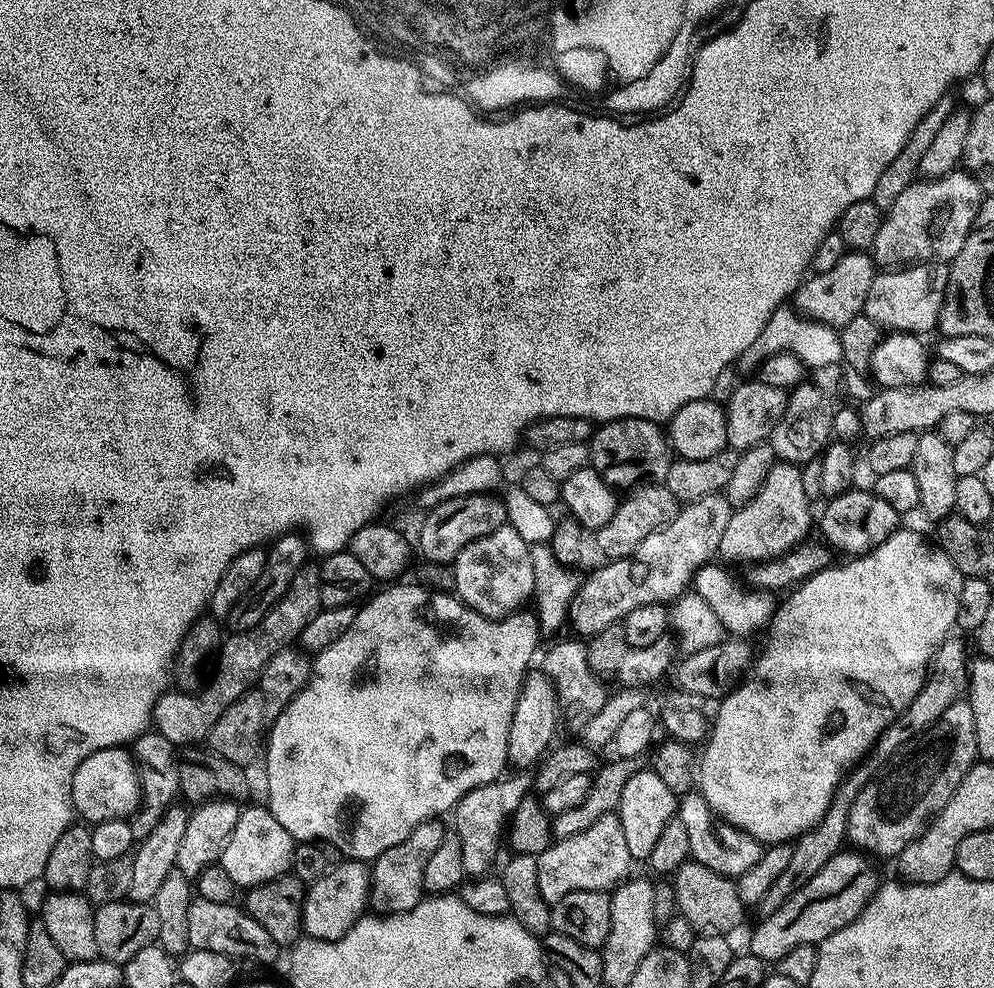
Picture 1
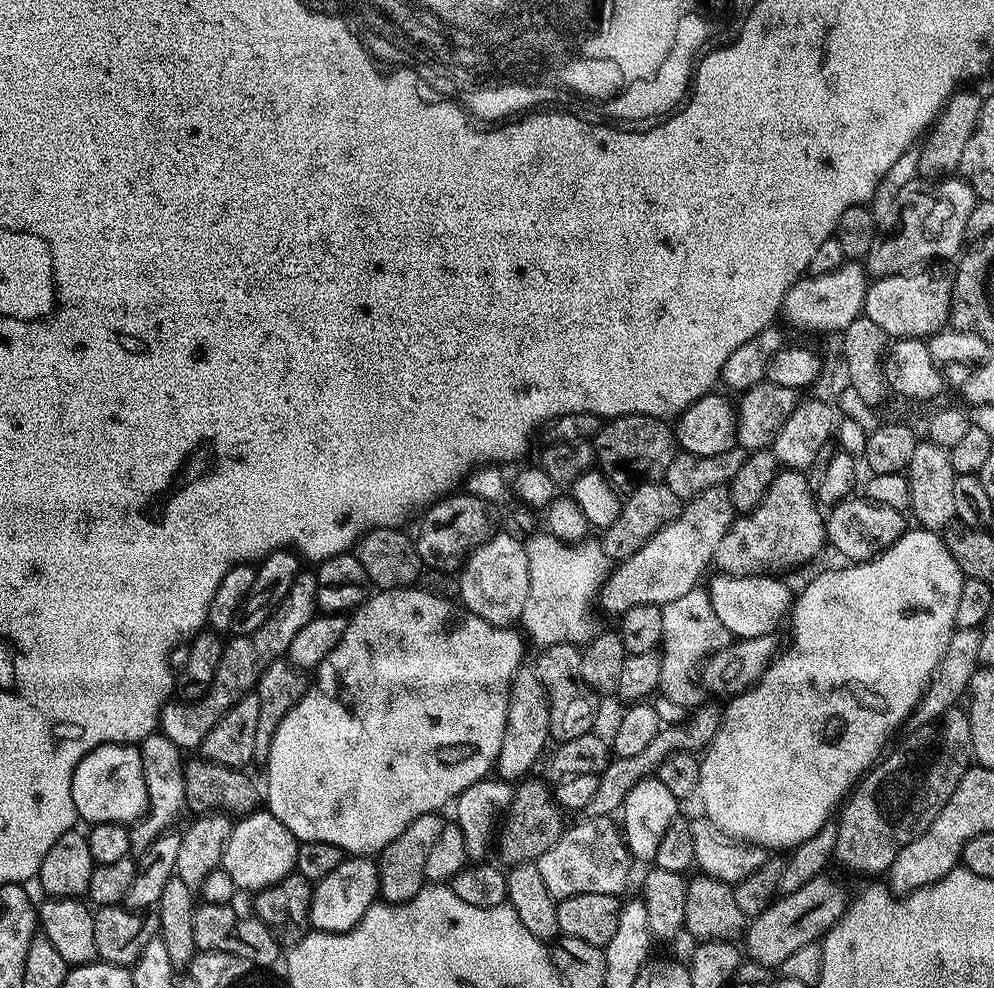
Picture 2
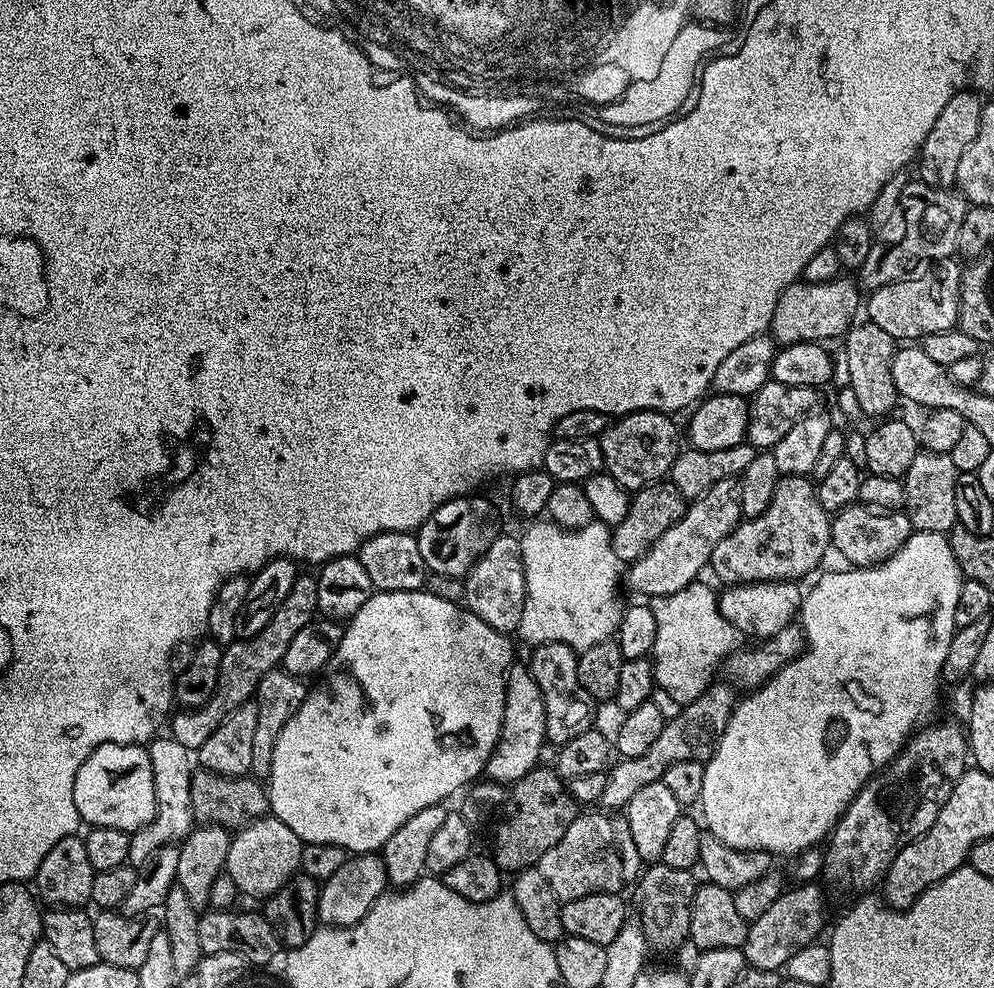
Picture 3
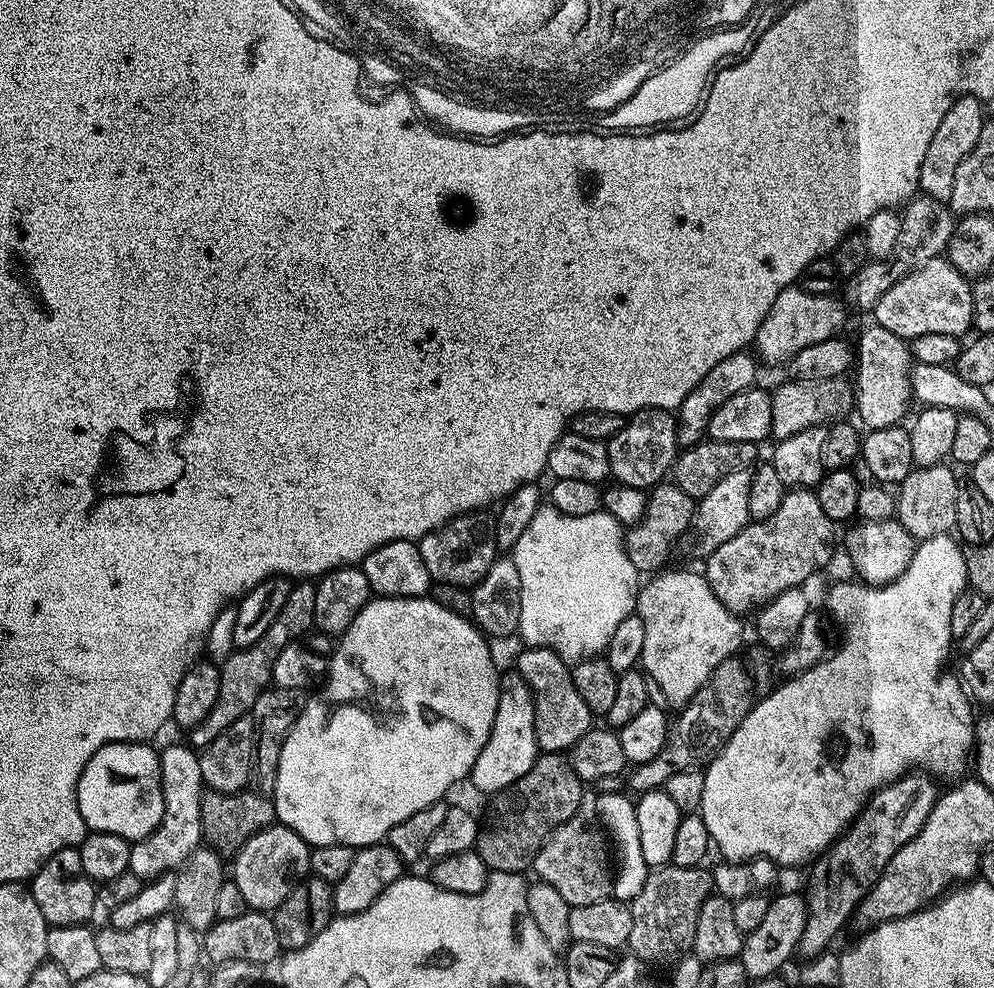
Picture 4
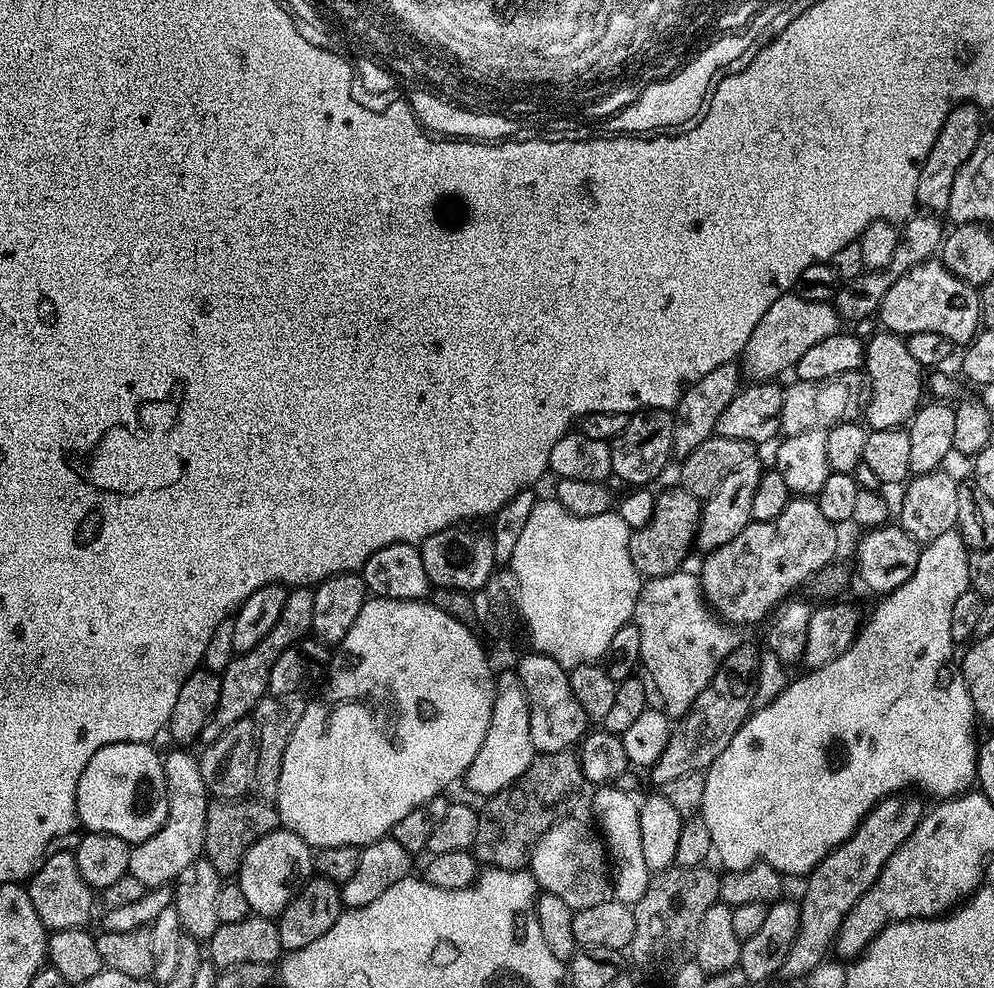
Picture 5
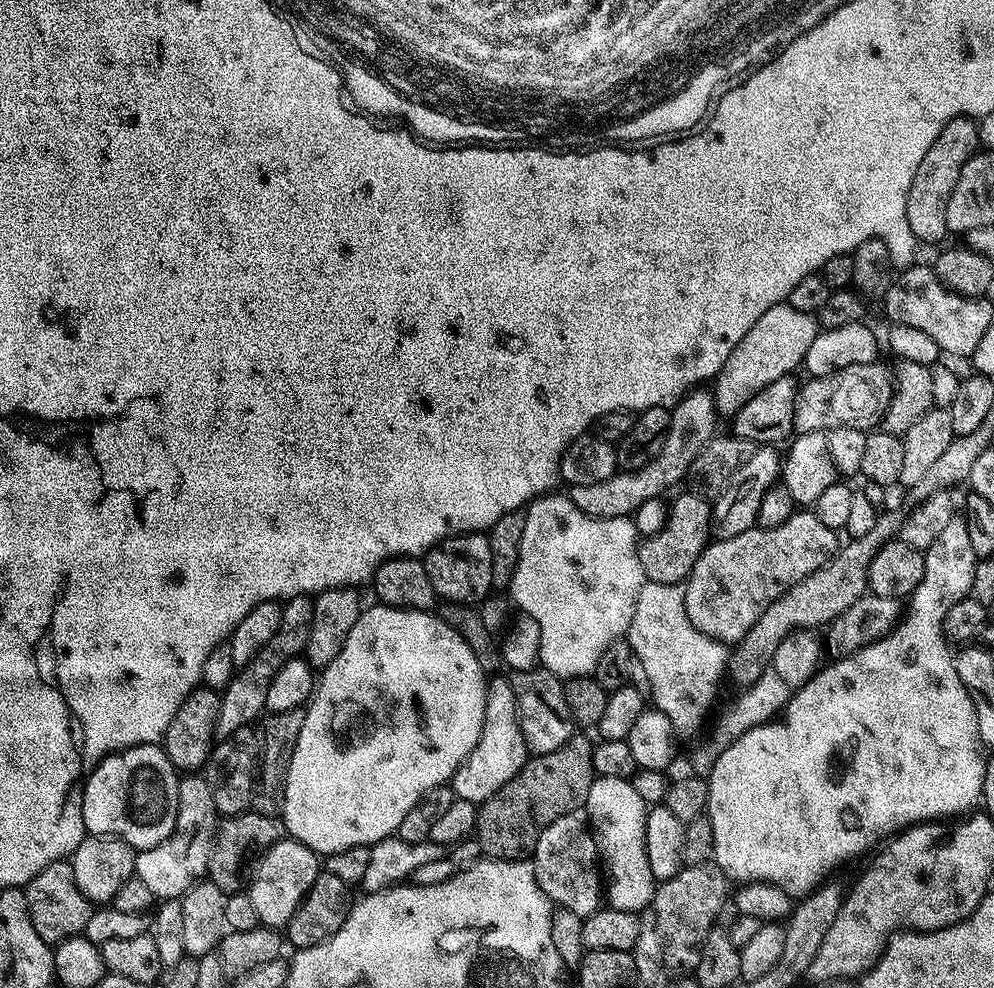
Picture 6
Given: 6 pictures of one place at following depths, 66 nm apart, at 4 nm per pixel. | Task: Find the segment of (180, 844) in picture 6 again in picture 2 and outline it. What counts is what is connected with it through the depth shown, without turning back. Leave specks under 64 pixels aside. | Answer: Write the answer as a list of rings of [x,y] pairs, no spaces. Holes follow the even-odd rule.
[[[153,734],[141,740],[139,745],[140,757],[142,758],[142,774],[146,778],[146,794],[148,795],[148,809],[144,811],[131,827],[130,834],[131,855],[139,858],[144,851],[161,836],[163,832],[169,831],[172,824],[179,818],[184,807],[184,762],[182,749],[174,746],[170,738],[162,734]]]

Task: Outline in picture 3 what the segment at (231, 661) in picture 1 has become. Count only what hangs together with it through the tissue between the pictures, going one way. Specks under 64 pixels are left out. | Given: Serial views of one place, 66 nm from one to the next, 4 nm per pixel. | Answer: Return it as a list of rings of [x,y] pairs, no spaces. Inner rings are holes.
[[[297,575],[294,586],[290,586],[290,594],[282,598],[282,606],[274,610],[274,618],[258,630],[258,634],[237,638],[224,648],[222,654],[222,666],[218,666],[218,686],[214,686],[214,694],[200,708],[191,710],[180,710],[171,717],[172,728],[170,734],[182,746],[190,750],[198,750],[214,730],[230,714],[230,710],[238,710],[242,702],[253,699],[258,690],[258,682],[266,678],[266,674],[273,672],[275,668],[281,667],[286,649],[290,647],[290,641],[298,630],[302,630],[306,625],[313,623],[318,612],[318,586],[316,576]]]

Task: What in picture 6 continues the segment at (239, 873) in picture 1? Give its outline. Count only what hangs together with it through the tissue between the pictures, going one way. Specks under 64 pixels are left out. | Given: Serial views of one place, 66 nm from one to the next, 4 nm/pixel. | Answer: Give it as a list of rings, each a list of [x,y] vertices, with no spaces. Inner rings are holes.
[[[285,838],[267,848],[259,857],[255,868],[256,877],[253,880],[251,877],[246,893],[257,910],[259,923],[265,928],[280,930],[290,922],[294,910],[298,910],[298,906],[304,895],[310,890],[314,878],[320,876],[322,860],[317,853],[311,852],[302,842]]]

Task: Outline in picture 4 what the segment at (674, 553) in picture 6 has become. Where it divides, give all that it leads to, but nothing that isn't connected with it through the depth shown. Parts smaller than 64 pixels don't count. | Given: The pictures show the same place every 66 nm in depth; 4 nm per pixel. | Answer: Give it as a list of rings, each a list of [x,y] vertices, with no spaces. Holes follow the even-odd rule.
[[[675,482],[657,484],[647,493],[647,498],[648,505],[644,510],[644,516],[624,534],[624,549],[640,574],[652,574],[665,567],[663,564],[672,550],[672,543],[675,540],[677,543],[691,528],[692,516],[696,513],[696,501],[691,500]]]

